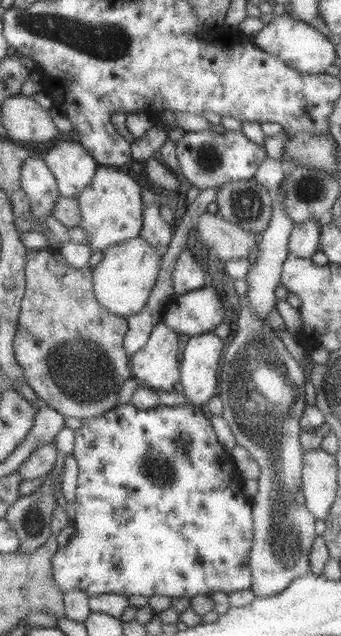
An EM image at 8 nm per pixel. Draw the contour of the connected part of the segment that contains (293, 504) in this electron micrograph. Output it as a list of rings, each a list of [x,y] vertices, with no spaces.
[[[248,295],[241,298],[239,329],[233,343],[226,352],[221,372],[220,395],[226,409],[224,417],[233,427],[238,444],[245,446],[262,466],[258,493],[253,498],[256,515],[256,543],[252,554],[256,597],[273,597],[289,589],[298,579],[314,572],[312,552],[316,546],[317,515],[309,508],[304,486],[306,481],[305,446],[302,442],[302,418],[310,405],[308,401],[308,376],[306,368],[296,360],[293,352],[277,335],[269,321],[261,319],[253,309]]]

